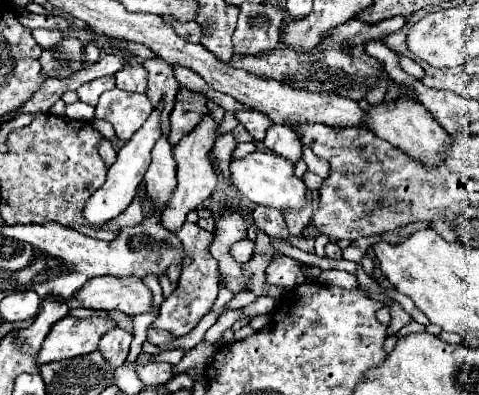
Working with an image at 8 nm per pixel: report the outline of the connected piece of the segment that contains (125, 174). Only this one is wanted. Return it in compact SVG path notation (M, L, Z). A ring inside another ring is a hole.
M162 98L160 104L154 108L154 112L152 112L150 118L144 122L144 126L118 150L116 162L110 166L104 186L102 186L100 190L96 190L96 192L90 196L90 200L86 202L84 216L86 216L86 220L88 220L90 224L100 226L100 224L104 224L104 222L108 222L108 220L112 220L112 218L116 218L118 214L122 214L122 212L130 206L130 202L132 202L132 198L134 198L134 194L136 194L136 188L138 188L138 184L140 184L142 178L144 178L144 172L148 170L150 152L152 152L154 144L158 142L158 138L164 134L164 130L162 130L162 120L160 120L162 108L164 108L164 98Z

